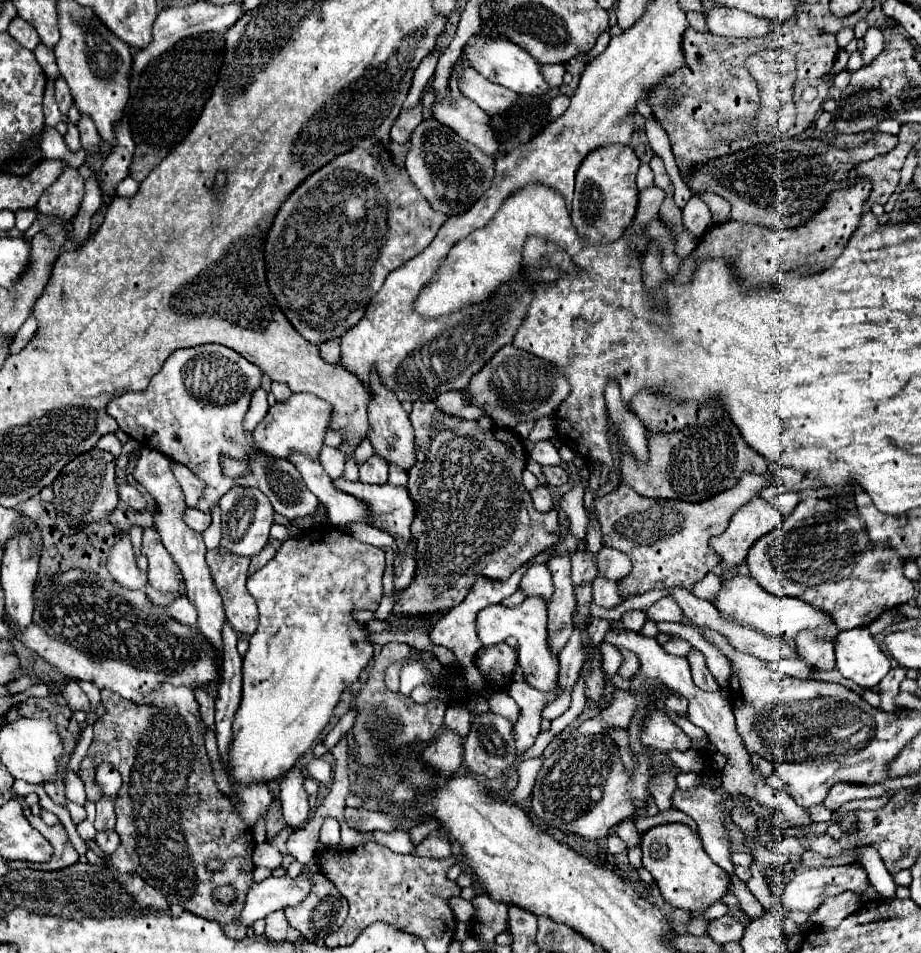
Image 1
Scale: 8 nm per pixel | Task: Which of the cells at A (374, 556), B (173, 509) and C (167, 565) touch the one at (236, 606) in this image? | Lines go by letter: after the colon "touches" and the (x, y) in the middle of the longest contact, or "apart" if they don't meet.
A: touches (256, 605)
B: touches (213, 585)
C: apart

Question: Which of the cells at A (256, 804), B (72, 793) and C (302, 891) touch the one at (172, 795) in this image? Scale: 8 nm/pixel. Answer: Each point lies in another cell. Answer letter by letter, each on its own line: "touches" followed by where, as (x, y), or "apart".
A: touches (240, 815)
B: touches (81, 780)
C: touches (240, 921)

